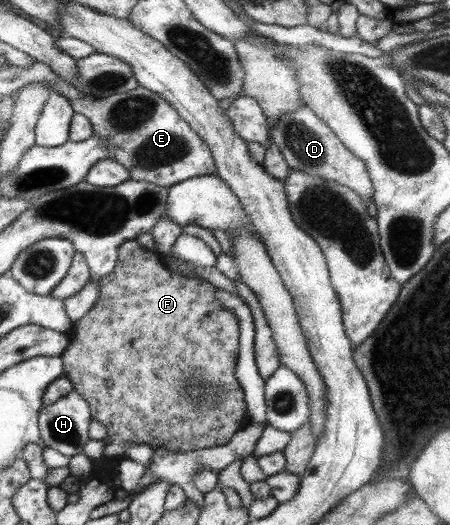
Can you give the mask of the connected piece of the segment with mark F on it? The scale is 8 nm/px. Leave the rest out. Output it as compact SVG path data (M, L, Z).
M136 240L124 241L117 248L117 259L114 269L107 273L106 277L97 282L97 299L93 301L91 309L72 324L68 335L67 347L61 352L63 373L81 397L88 403L90 417L105 426L107 445L103 447L103 459L101 463L95 464L93 461L92 471L97 473L97 477L105 482L115 479L112 465L125 458L125 448L127 444L147 444L151 451L191 451L203 448L220 446L229 441L236 431L249 425L246 417L246 406L244 401L243 389L235 379L235 362L237 362L238 339L239 339L239 320L231 310L227 310L219 304L215 298L213 287L206 287L200 279L186 279L170 271L163 263L163 258L156 252L149 251L139 245Z

